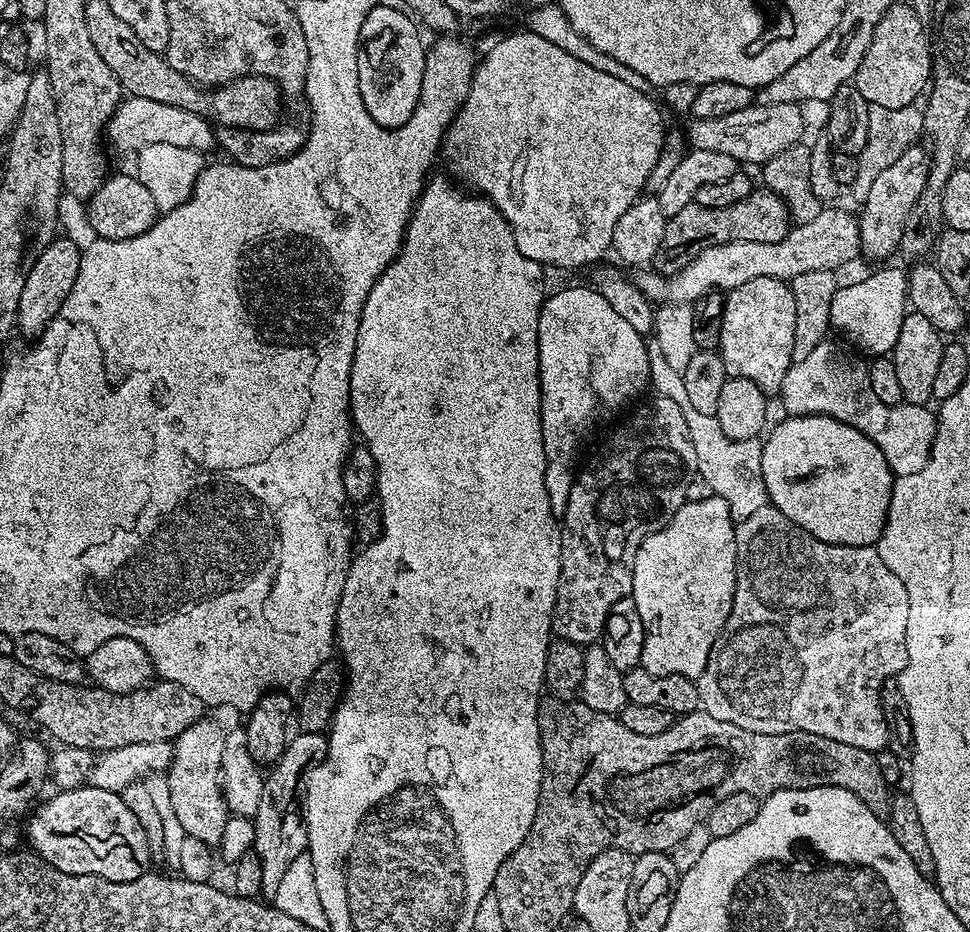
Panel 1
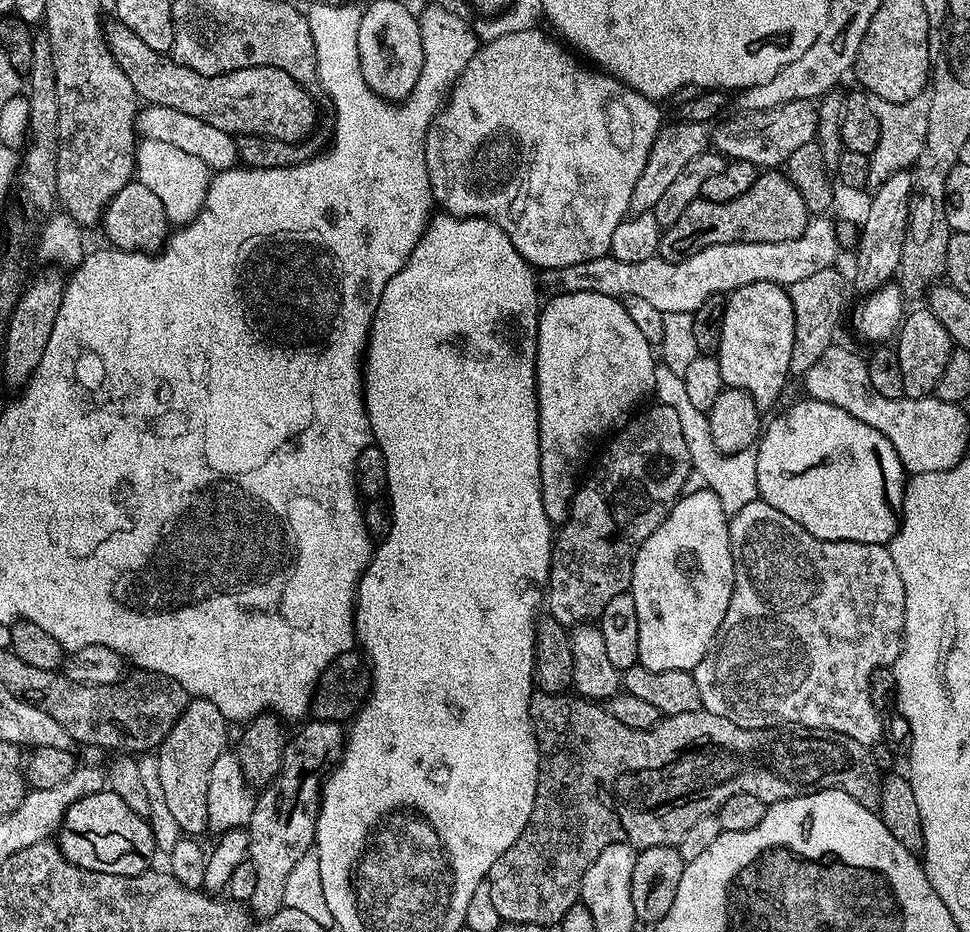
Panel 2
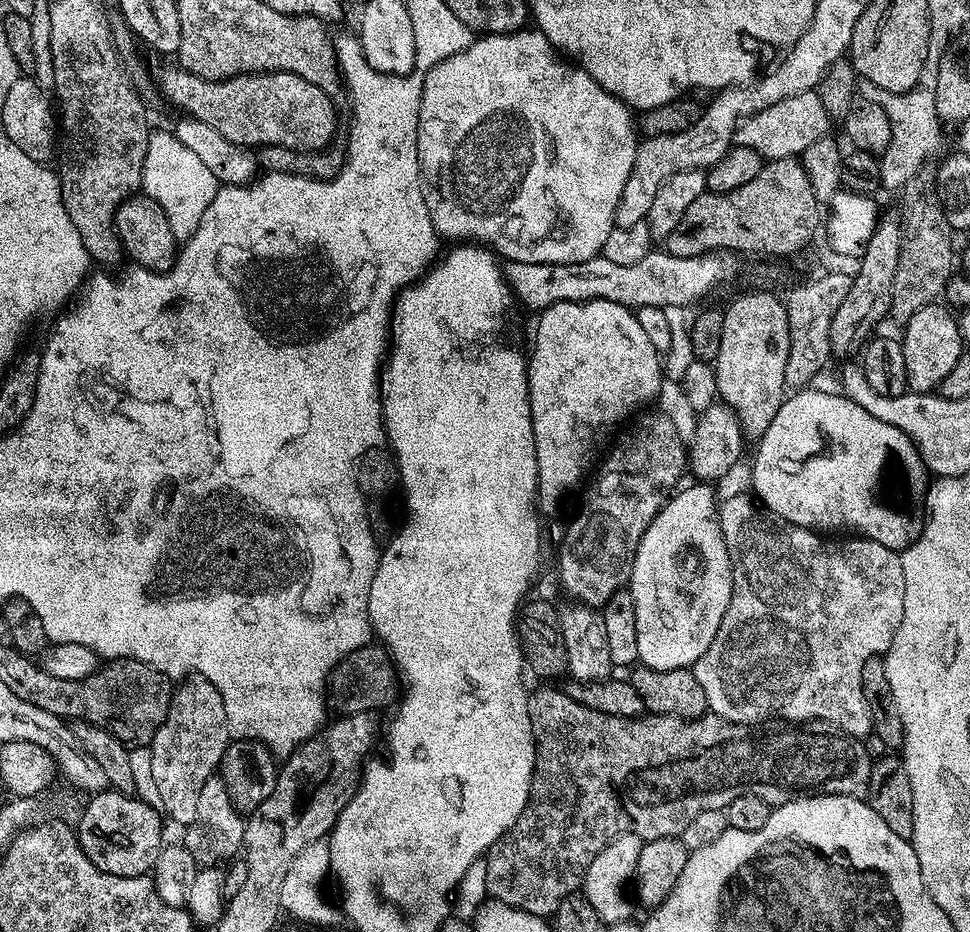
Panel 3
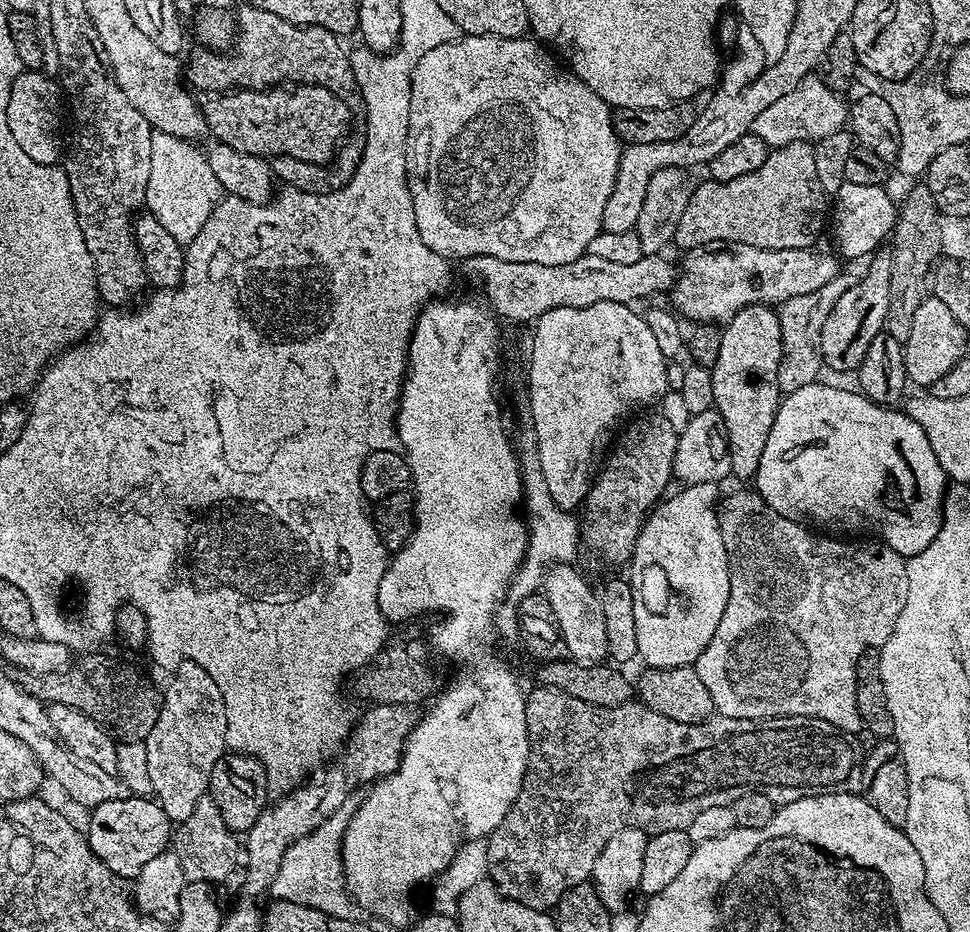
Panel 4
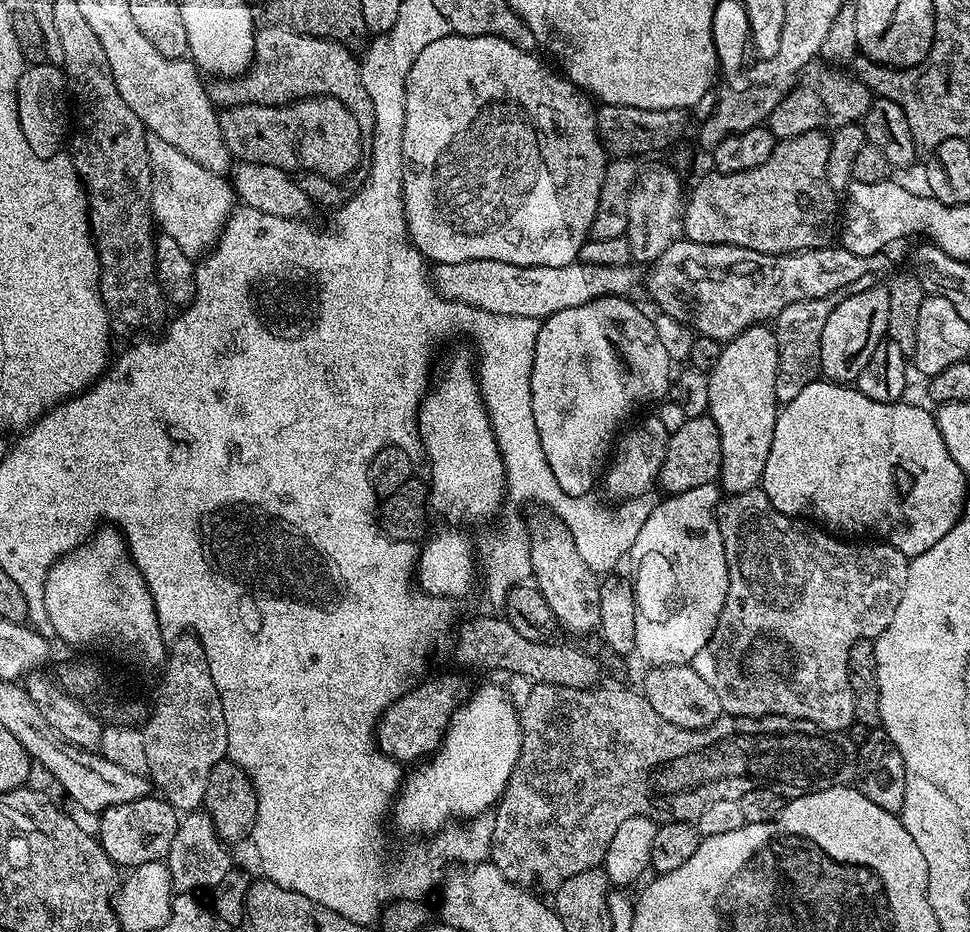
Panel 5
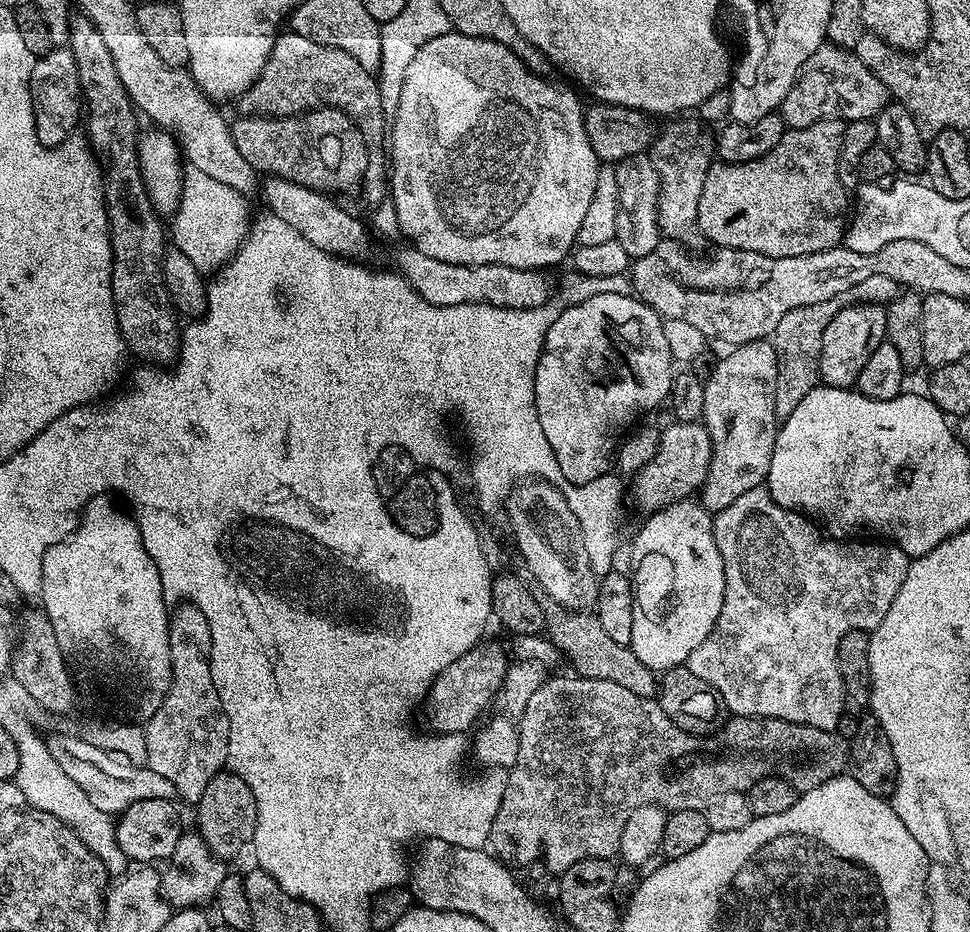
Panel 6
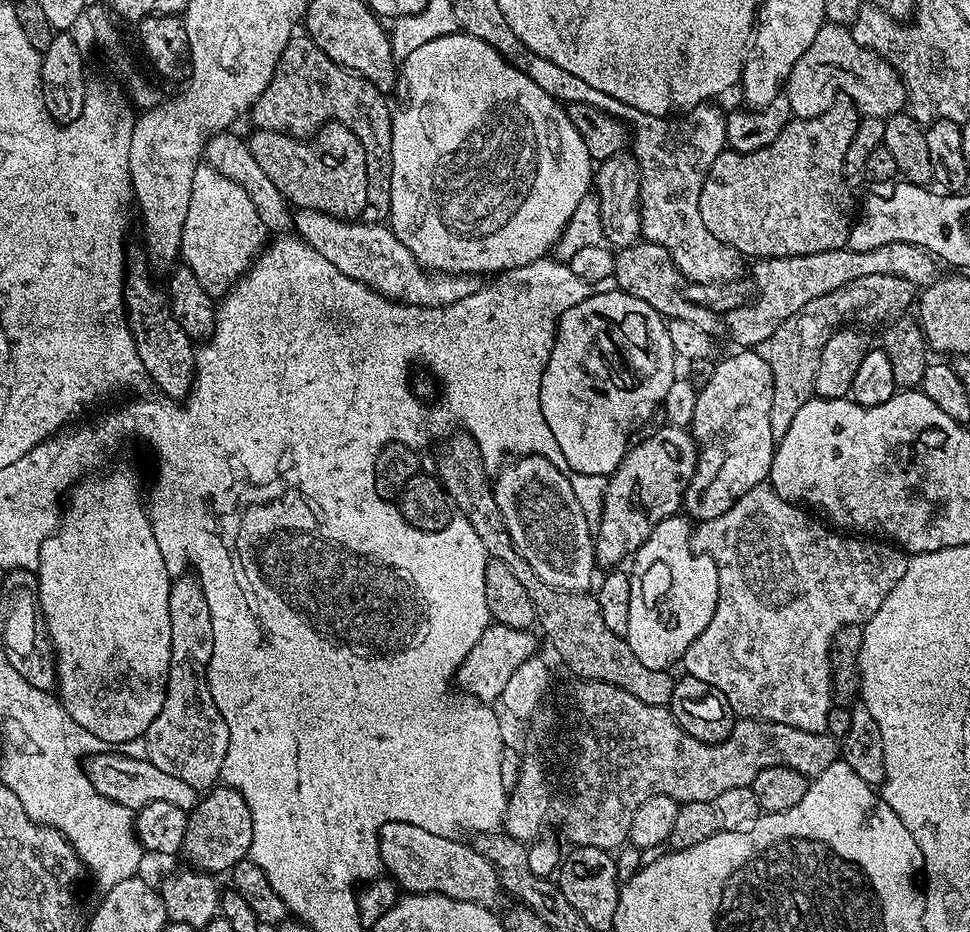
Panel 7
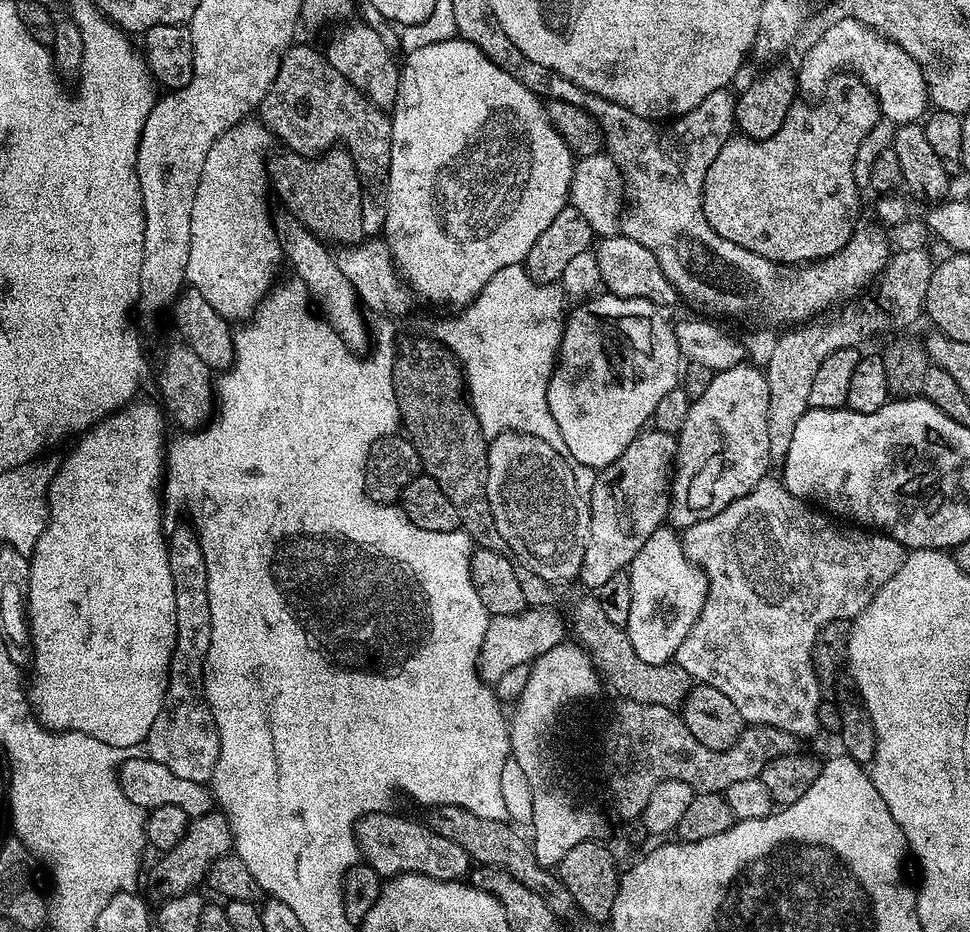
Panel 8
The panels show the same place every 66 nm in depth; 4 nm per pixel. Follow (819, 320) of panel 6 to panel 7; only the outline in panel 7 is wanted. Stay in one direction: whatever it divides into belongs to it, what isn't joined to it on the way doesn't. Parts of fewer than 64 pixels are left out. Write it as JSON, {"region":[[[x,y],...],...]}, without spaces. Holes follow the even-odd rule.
{"region":[[[870,274],[866,278],[858,278],[854,282],[850,282],[844,288],[834,290],[822,298],[814,298],[812,304],[803,308],[798,314],[786,318],[786,322],[782,322],[782,326],[778,326],[778,330],[774,330],[774,334],[770,334],[768,341],[762,345],[762,355],[768,361],[770,370],[774,374],[774,402],[770,406],[770,430],[777,442],[784,437],[786,430],[790,430],[790,422],[794,422],[798,410],[802,410],[802,406],[806,406],[806,402],[813,399],[814,378],[818,370],[818,362],[822,358],[822,346],[826,346],[829,338],[842,325],[848,326],[853,322],[857,325],[880,324],[879,326],[884,326],[889,321],[899,320],[907,313],[904,311],[911,304],[913,307],[917,296],[917,289],[906,278],[890,274]]]}

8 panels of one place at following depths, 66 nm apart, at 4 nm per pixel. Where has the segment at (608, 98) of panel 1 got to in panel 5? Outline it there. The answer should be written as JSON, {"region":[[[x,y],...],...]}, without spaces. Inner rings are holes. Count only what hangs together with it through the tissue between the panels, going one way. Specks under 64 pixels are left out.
{"region":[[[449,34],[430,42],[430,46],[426,46],[426,50],[422,50],[422,54],[418,54],[418,58],[414,58],[414,66],[410,66],[410,74],[406,78],[406,126],[402,130],[402,190],[404,191],[404,209],[406,210],[408,233],[413,246],[424,255],[425,261],[437,265],[490,258],[494,262],[510,262],[514,266],[522,266],[523,268],[526,266],[566,266],[567,264],[577,263],[582,246],[590,238],[592,223],[598,210],[598,198],[602,190],[606,153],[603,144],[600,142],[600,134],[596,130],[596,108],[590,99],[589,93],[572,83],[567,76],[559,71],[556,71],[557,73],[551,72],[538,57],[539,55],[536,52],[518,50],[518,46],[514,46],[497,36],[458,36]]]}

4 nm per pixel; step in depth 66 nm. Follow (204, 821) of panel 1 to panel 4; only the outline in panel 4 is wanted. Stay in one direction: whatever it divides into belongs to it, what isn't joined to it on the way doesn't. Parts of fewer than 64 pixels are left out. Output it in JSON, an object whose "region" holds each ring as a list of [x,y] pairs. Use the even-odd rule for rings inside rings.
{"region":[[[184,660],[175,665],[172,681],[162,692],[162,703],[158,722],[154,722],[154,730],[145,738],[146,767],[150,774],[150,786],[152,796],[156,803],[162,806],[162,810],[168,815],[169,820],[179,822],[190,818],[194,814],[194,806],[198,798],[206,795],[210,782],[210,770],[214,770],[214,762],[222,758],[228,748],[226,734],[228,723],[226,722],[226,706],[214,678],[208,676],[207,670],[198,666],[192,660]]]}

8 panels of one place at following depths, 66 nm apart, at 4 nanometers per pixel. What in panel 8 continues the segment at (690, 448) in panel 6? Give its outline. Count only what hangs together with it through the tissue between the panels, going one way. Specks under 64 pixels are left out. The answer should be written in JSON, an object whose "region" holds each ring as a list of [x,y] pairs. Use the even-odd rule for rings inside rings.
{"region":[[[645,430],[618,454],[618,458],[610,466],[599,469],[595,473],[596,481],[590,492],[590,538],[586,546],[586,554],[580,567],[579,583],[584,583],[588,590],[599,590],[602,582],[614,578],[614,574],[625,571],[631,565],[633,558],[646,546],[646,538],[654,534],[654,530],[662,527],[668,520],[668,501],[676,462],[677,437],[671,432]]]}

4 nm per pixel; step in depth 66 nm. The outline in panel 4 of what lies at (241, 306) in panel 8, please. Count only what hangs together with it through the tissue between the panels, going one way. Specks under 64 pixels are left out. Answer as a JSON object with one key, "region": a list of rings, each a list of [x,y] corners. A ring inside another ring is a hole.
{"region":[[[153,131],[146,208],[173,235],[176,242],[185,246],[198,236],[202,226],[206,226],[212,210],[224,196],[221,183],[215,177],[214,170],[210,169],[207,155],[195,148],[189,141]]]}

